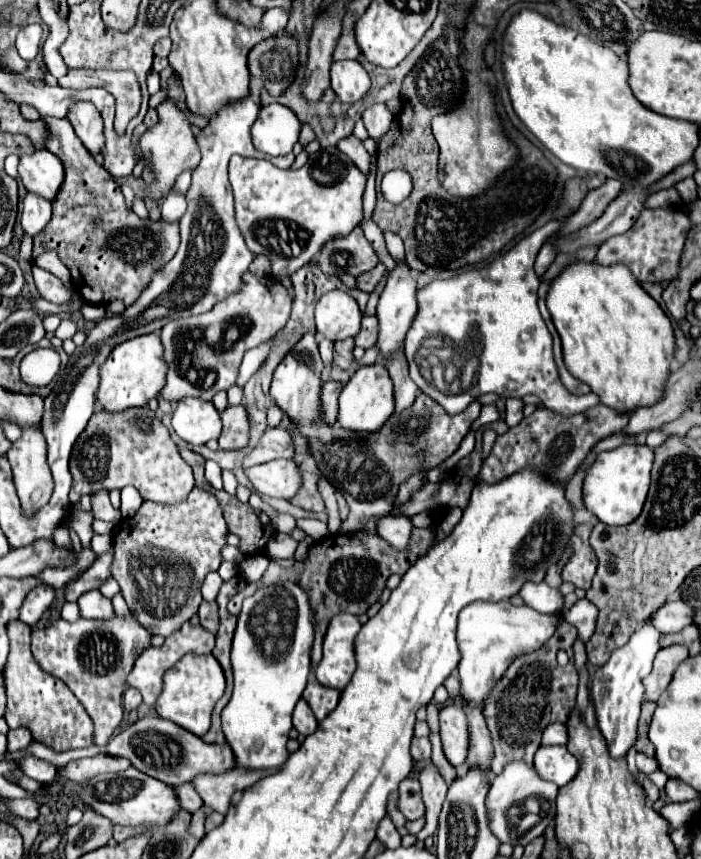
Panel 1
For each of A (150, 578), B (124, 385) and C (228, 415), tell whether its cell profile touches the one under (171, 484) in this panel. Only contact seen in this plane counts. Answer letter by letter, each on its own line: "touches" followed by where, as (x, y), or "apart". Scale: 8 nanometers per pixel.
A: touches (168, 503)
B: touches (120, 411)
C: apart

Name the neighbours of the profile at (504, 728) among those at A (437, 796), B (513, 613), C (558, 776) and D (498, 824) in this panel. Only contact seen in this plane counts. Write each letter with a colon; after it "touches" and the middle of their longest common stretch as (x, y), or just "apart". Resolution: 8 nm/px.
A: apart
B: touches (518, 657)
C: touches (534, 754)
D: touches (509, 762)

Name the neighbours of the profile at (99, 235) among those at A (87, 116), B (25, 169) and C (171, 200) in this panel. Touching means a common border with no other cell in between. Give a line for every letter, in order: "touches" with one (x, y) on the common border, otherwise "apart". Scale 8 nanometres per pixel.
A: touches (78, 137)
B: touches (63, 169)
C: touches (168, 221)

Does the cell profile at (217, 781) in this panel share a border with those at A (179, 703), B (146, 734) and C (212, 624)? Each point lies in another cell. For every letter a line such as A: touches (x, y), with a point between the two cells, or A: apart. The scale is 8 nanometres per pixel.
A: apart
B: touches (212, 773)
C: apart

